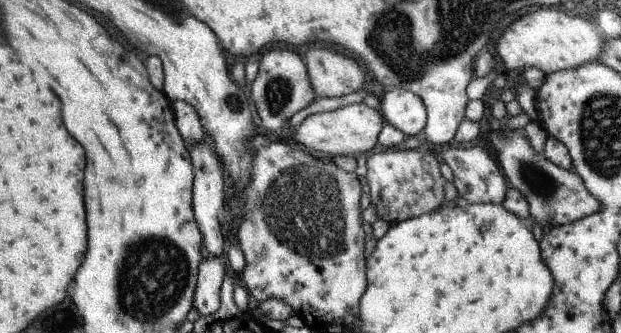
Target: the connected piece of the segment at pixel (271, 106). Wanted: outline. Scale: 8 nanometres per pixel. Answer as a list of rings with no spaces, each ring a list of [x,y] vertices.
[[[275,47],[269,49],[261,55],[259,59],[259,69],[255,79],[246,86],[246,92],[250,95],[255,106],[255,113],[259,117],[259,124],[263,129],[275,133],[280,139],[293,140],[292,132],[294,128],[287,124],[287,121],[304,107],[307,107],[314,99],[316,93],[308,80],[306,65],[299,59],[297,53]]]

